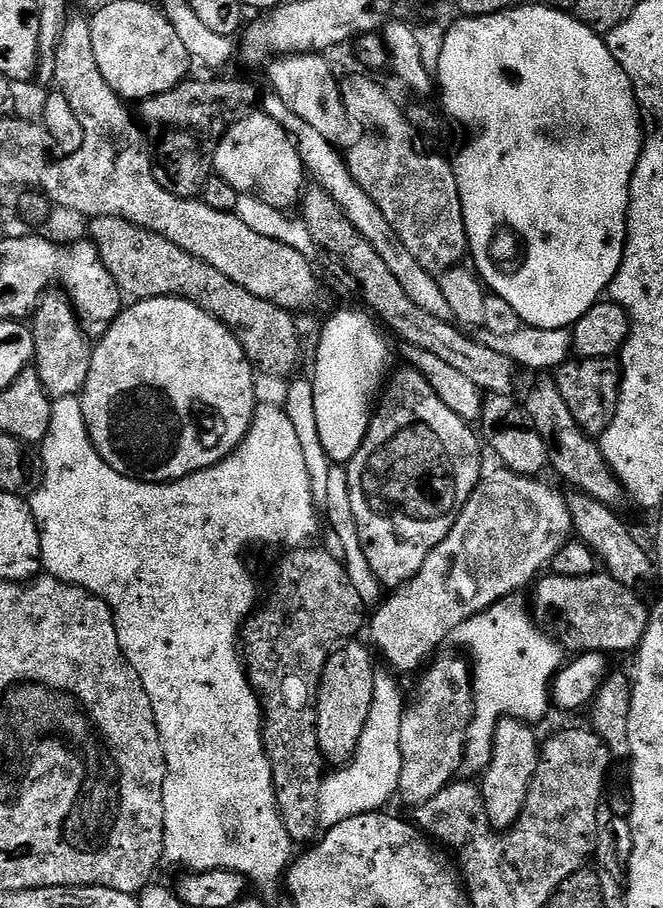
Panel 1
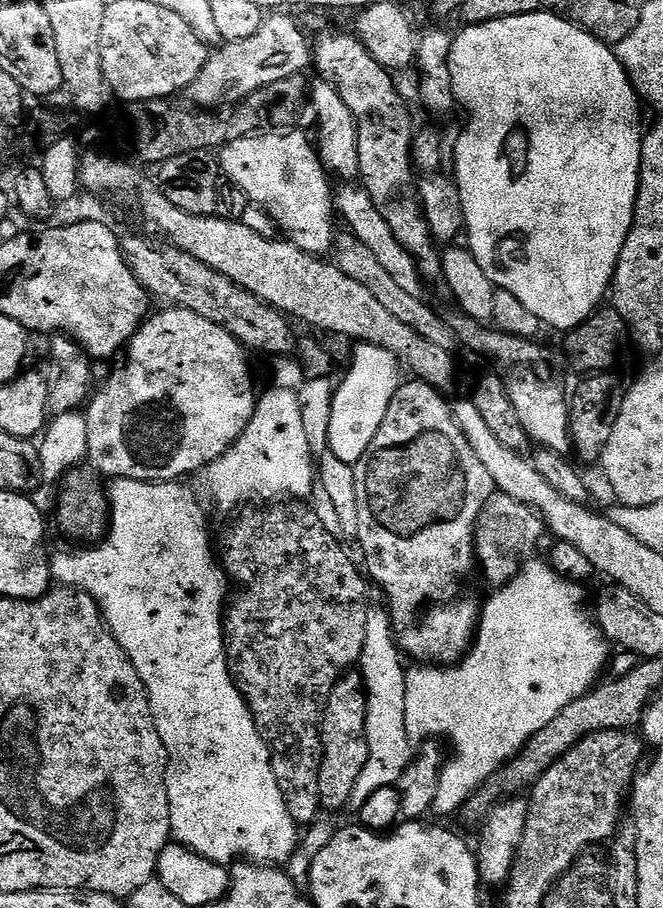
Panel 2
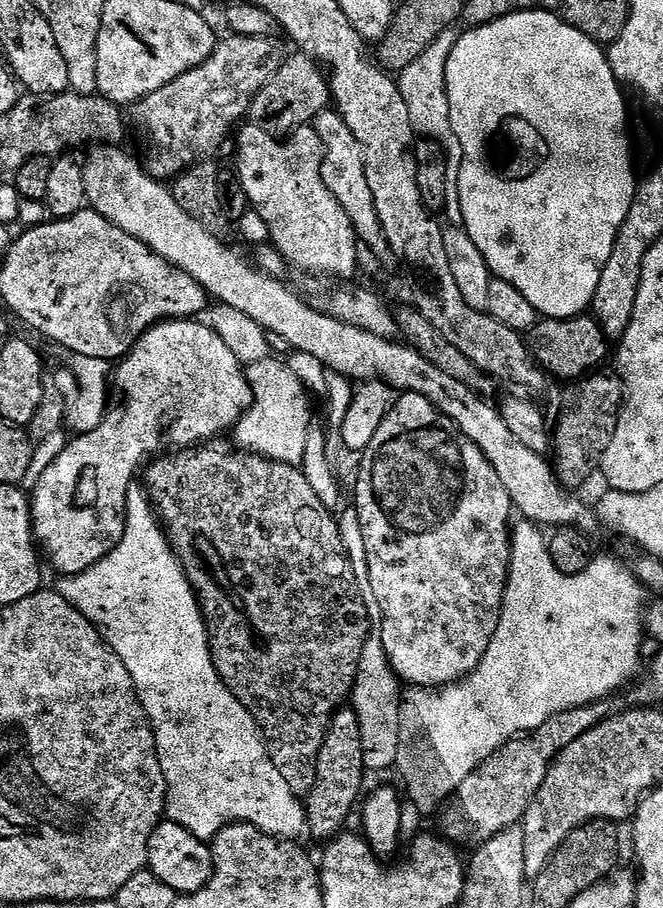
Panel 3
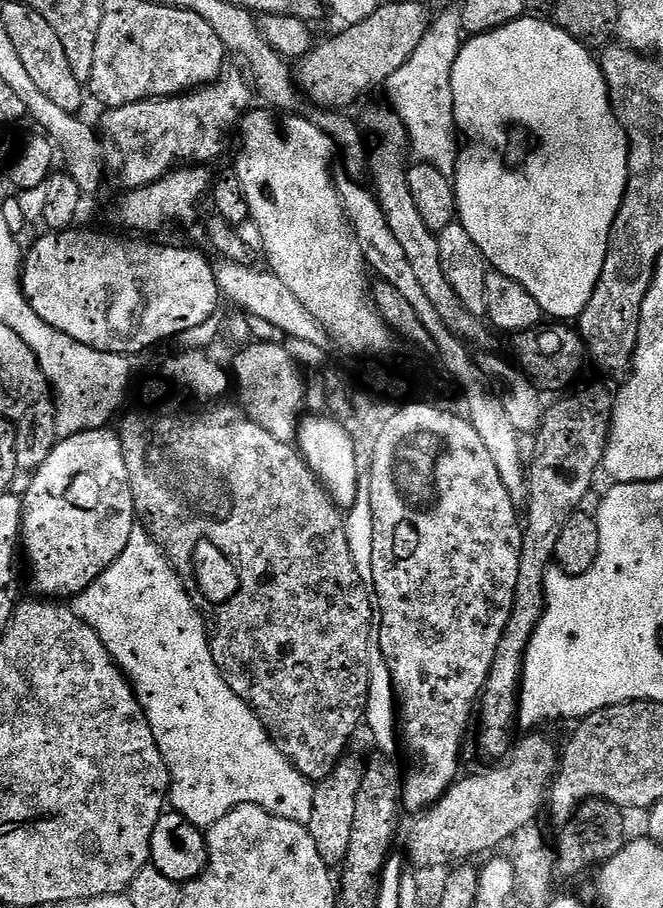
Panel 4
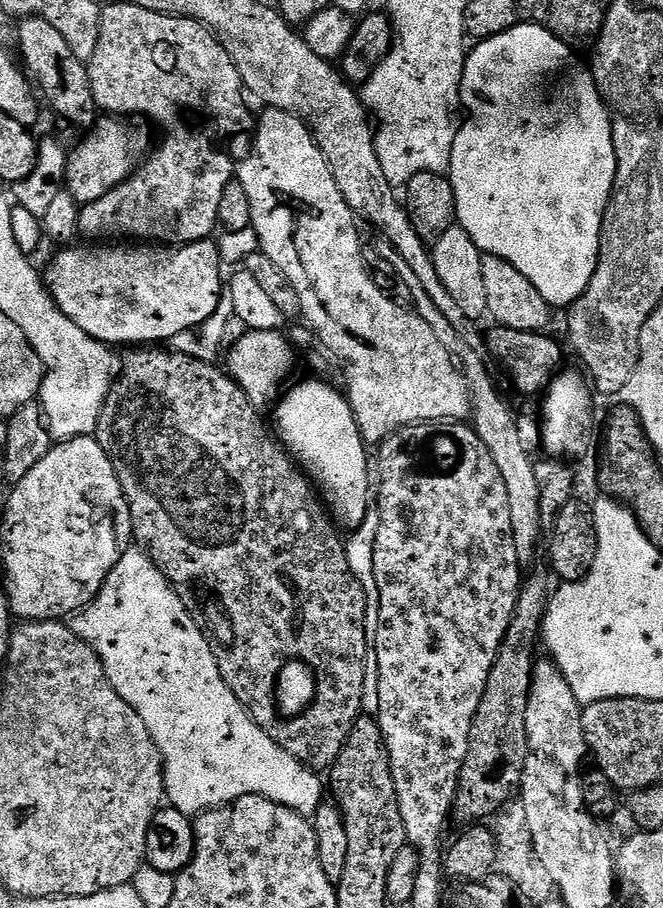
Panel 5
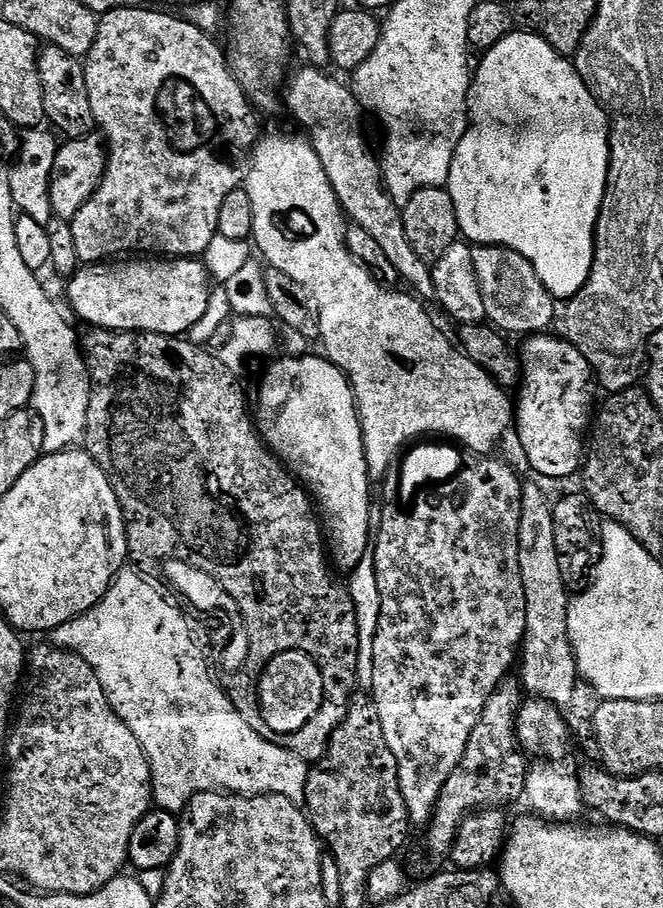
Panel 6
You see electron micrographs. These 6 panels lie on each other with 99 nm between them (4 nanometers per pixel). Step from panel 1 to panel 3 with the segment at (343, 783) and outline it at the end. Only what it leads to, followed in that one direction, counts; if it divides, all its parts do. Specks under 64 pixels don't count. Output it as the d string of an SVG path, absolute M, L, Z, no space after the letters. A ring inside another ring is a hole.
M369 631L362 658L358 666L356 684L352 687L351 707L356 710L358 726L362 730L362 746L364 747L365 769L388 768L401 759L400 751L400 701L402 684L388 660L386 650L382 646L379 631Z

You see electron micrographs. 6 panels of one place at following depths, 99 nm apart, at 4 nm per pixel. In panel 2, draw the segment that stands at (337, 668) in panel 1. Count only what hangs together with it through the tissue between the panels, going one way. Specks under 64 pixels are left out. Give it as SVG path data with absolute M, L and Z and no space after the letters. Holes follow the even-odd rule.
M349 670L328 689L320 714L320 773L318 790L321 805L336 808L351 797L358 774L366 766L366 696L359 671Z

